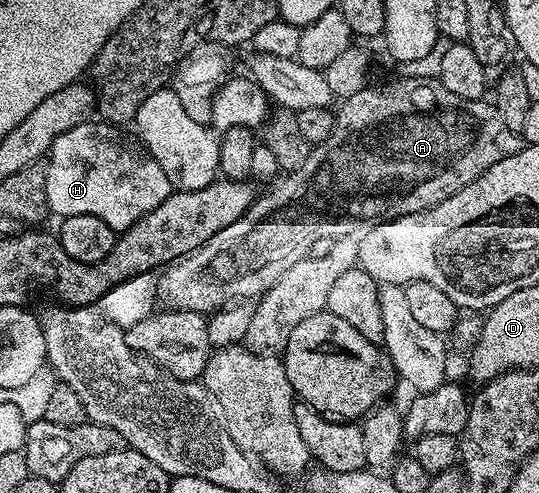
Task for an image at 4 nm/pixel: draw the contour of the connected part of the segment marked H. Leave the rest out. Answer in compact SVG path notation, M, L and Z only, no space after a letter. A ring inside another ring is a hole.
M90 120L71 128L71 132L63 132L63 136L55 139L48 152L45 166L50 215L58 219L71 216L99 216L103 224L107 224L114 232L120 232L131 228L131 224L147 216L151 208L159 208L159 204L163 204L163 200L167 200L167 196L174 193L173 185L167 180L163 168L159 168L159 164L155 164L153 157L146 154L144 149L136 145L128 146L121 139L121 133L122 131L112 124Z

